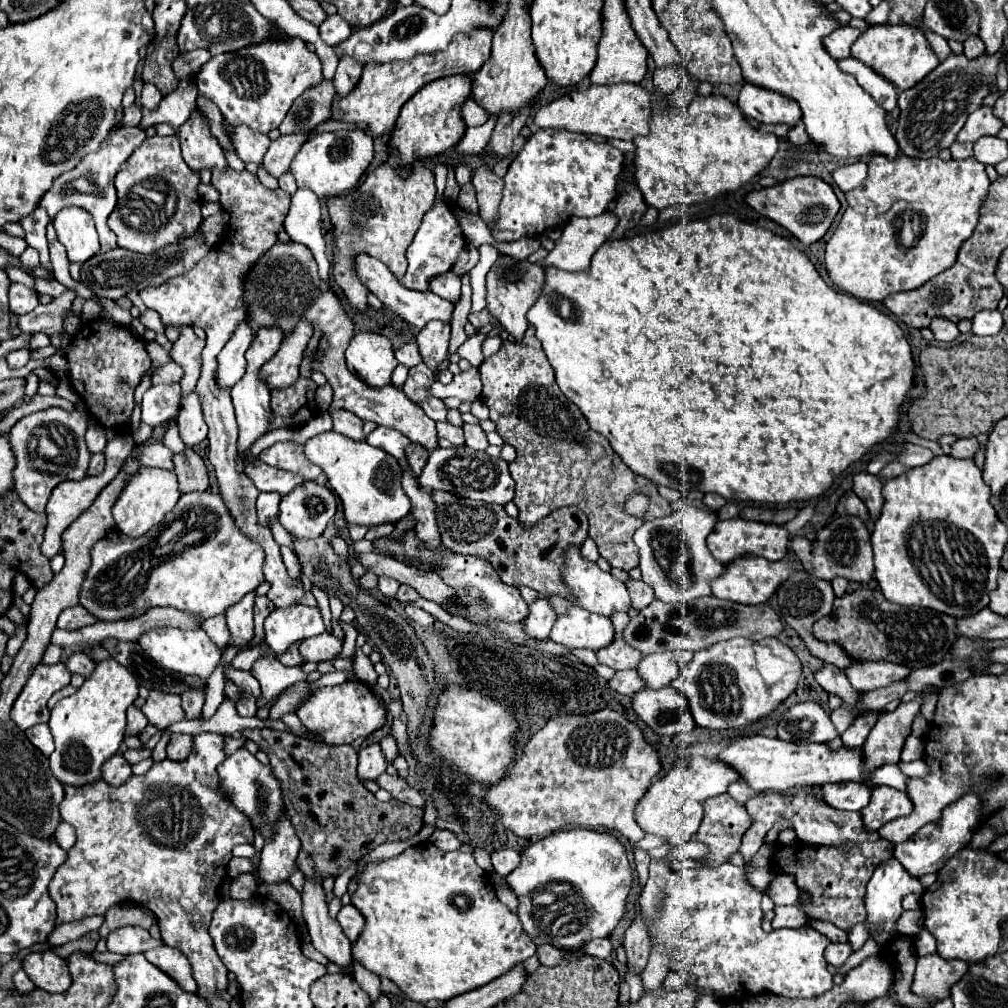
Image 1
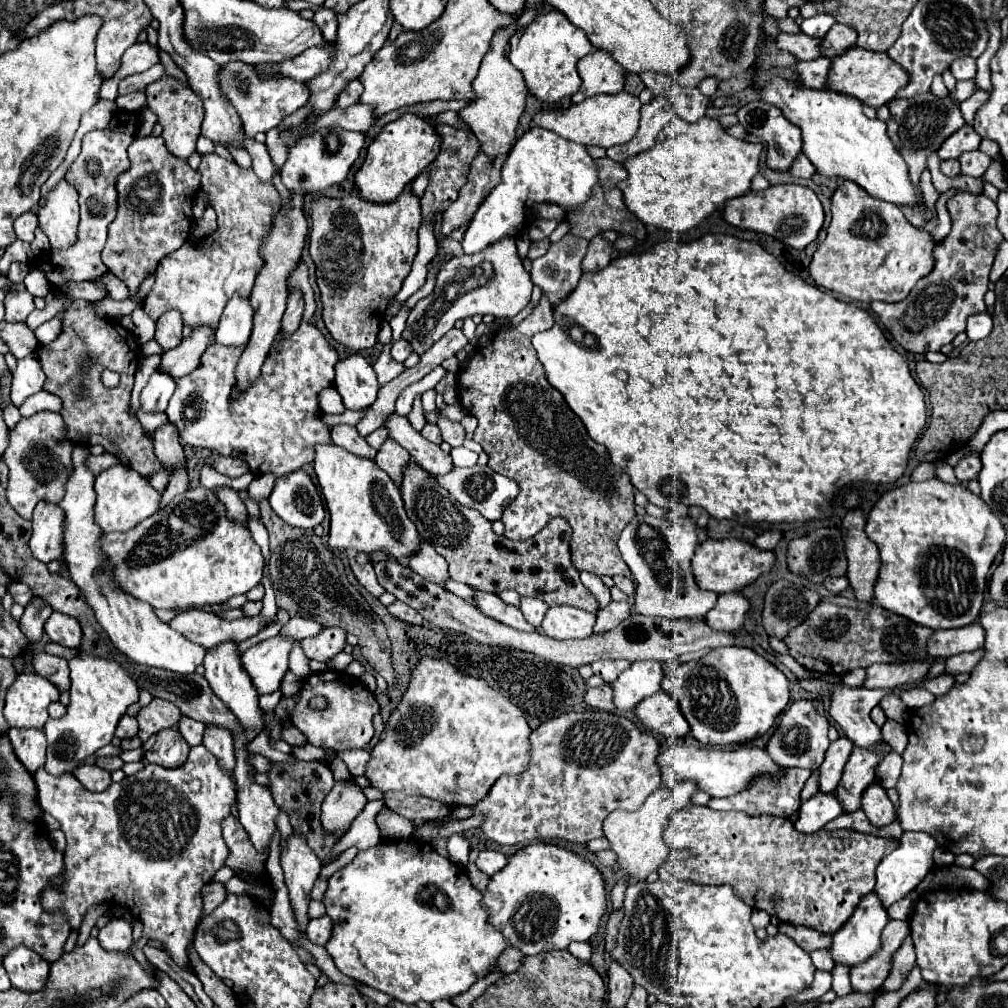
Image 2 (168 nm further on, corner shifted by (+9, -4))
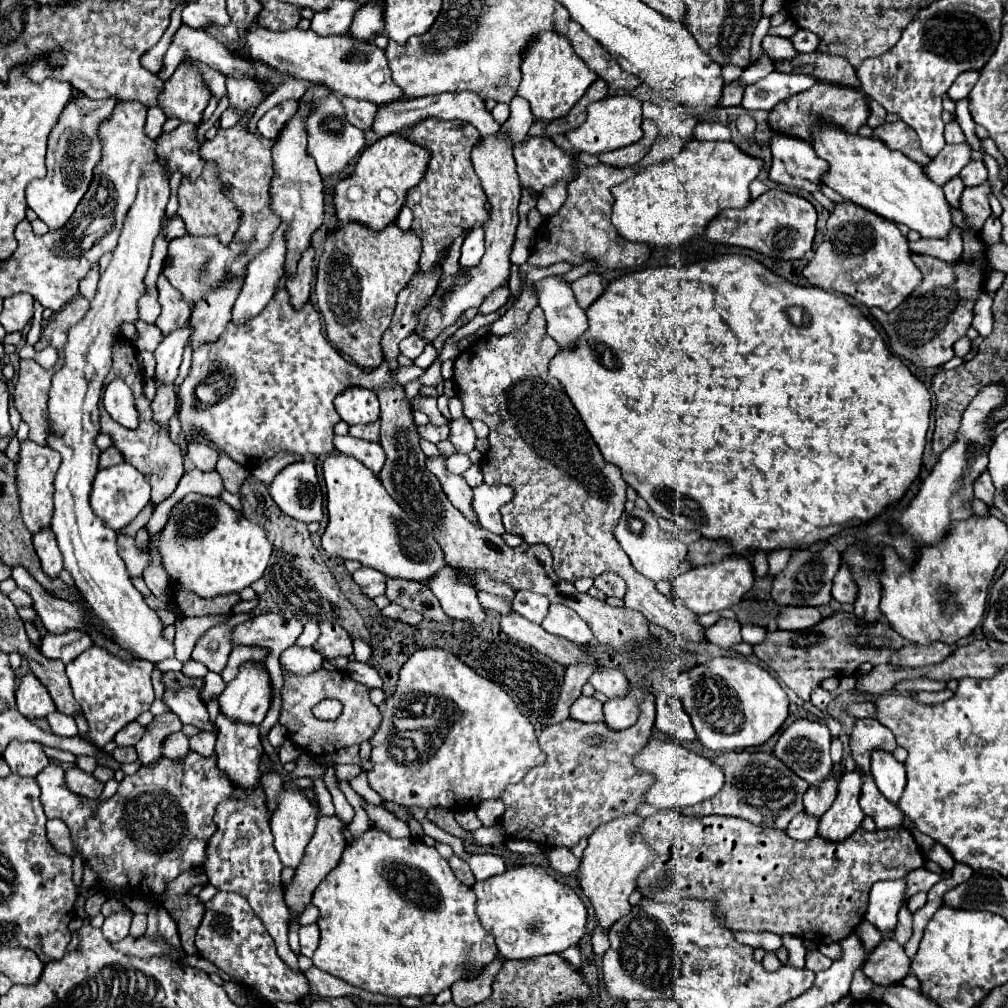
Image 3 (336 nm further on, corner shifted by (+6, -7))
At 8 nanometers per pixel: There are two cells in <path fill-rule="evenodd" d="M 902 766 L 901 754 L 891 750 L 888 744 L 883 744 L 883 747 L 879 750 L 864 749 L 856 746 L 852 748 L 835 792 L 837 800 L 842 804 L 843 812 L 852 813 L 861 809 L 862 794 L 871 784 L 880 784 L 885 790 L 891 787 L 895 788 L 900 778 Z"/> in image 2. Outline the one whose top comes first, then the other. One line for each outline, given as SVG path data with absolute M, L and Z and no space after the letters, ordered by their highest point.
M883 744L879 750L852 748L835 792L844 813L861 809L862 794L869 785L876 783L875 770L887 750L891 750L888 744Z
M887 750L885 757L878 763L875 770L876 783L880 784L885 790L895 788L900 778L901 769L903 766L903 759L901 754L893 750Z

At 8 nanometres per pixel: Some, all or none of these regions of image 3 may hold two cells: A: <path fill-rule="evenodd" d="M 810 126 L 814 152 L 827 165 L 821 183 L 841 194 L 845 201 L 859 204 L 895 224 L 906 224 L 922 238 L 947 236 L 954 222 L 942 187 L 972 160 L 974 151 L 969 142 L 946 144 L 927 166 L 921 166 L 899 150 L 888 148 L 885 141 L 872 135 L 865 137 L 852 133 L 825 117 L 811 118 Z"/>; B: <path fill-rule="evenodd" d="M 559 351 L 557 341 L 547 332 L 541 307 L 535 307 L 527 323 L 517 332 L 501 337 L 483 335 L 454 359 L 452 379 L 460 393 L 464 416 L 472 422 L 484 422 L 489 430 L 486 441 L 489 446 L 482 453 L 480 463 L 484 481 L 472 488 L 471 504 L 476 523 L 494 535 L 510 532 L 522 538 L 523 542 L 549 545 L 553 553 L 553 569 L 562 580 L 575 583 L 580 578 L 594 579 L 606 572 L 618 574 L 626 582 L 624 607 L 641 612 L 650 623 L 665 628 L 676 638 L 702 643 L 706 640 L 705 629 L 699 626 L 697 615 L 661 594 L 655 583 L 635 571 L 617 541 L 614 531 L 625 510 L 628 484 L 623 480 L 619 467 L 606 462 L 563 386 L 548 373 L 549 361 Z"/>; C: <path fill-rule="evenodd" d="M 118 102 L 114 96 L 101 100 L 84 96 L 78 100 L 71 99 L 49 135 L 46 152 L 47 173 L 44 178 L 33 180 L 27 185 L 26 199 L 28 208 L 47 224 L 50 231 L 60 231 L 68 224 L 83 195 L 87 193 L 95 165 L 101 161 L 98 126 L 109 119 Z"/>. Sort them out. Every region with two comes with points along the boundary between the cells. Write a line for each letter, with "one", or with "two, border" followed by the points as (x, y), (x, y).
A: two, border (924, 166), (924, 173), (942, 186)
B: two, border (483, 481), (507, 484), (513, 490), (513, 498), (500, 509), (506, 531)
C: one

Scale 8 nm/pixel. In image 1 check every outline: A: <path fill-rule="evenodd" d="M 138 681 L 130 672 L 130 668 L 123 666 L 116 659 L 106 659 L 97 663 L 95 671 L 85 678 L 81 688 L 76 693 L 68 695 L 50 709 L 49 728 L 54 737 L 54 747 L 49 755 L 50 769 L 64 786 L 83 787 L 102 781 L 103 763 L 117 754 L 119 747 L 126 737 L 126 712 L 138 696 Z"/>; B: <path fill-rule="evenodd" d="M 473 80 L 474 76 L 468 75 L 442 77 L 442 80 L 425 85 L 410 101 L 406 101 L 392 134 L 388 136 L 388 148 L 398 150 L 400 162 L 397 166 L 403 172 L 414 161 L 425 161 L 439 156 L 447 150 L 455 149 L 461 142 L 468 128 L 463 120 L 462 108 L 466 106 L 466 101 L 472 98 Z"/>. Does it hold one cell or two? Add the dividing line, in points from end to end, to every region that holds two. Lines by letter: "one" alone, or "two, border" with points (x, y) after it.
A: one
B: one

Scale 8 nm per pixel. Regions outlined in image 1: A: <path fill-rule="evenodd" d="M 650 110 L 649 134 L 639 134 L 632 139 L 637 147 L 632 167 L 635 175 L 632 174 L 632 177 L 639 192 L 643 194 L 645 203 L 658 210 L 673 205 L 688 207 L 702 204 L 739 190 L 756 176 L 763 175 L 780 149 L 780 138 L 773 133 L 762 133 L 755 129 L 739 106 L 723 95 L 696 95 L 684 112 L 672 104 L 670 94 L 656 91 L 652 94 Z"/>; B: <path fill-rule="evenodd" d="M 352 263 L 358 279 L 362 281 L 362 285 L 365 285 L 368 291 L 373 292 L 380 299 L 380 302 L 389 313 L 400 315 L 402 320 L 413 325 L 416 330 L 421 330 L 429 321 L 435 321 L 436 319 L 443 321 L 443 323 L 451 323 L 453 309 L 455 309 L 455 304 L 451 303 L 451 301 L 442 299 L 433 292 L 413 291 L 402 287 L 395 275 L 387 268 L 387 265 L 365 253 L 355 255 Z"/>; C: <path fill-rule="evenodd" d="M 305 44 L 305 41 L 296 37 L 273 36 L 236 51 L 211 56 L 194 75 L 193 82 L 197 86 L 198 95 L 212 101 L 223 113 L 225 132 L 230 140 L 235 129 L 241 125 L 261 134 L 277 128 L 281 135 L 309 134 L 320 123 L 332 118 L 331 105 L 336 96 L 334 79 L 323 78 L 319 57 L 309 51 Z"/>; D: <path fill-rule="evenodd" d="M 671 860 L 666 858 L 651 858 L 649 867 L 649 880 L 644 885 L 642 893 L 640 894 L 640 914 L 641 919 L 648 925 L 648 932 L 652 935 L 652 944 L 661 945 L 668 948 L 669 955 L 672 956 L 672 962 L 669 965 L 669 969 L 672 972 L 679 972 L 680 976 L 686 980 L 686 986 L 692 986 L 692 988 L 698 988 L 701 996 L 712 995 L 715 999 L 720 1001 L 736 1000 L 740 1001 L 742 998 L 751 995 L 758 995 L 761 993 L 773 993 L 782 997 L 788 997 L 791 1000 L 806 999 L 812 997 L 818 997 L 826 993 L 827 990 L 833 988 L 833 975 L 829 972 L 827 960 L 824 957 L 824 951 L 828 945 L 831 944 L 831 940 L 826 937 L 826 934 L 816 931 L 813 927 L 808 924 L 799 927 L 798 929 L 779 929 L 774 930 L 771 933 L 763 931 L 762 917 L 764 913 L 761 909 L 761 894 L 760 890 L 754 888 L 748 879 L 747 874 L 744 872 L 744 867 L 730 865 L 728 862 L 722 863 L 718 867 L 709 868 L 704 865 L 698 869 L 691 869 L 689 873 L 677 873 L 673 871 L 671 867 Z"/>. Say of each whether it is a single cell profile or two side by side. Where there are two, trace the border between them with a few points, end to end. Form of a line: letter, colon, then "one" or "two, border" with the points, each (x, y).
A: one
B: one
C: two, border (323, 79), (308, 87), (290, 105), (278, 128)
D: one

